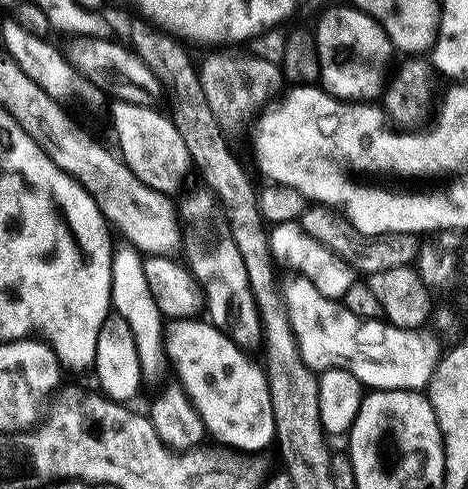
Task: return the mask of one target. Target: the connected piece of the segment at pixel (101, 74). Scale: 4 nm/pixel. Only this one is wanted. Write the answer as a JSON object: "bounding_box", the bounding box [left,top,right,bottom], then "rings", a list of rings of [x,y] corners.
{"bounding_box":[67,36,163,105],"rings":[[[78,36],[77,41],[70,49],[67,56],[73,62],[78,73],[98,90],[103,89],[110,93],[110,98],[135,103],[136,105],[153,105],[161,97],[163,81],[156,77],[143,59],[137,57],[132,48],[124,47],[114,39],[103,37]]]}

